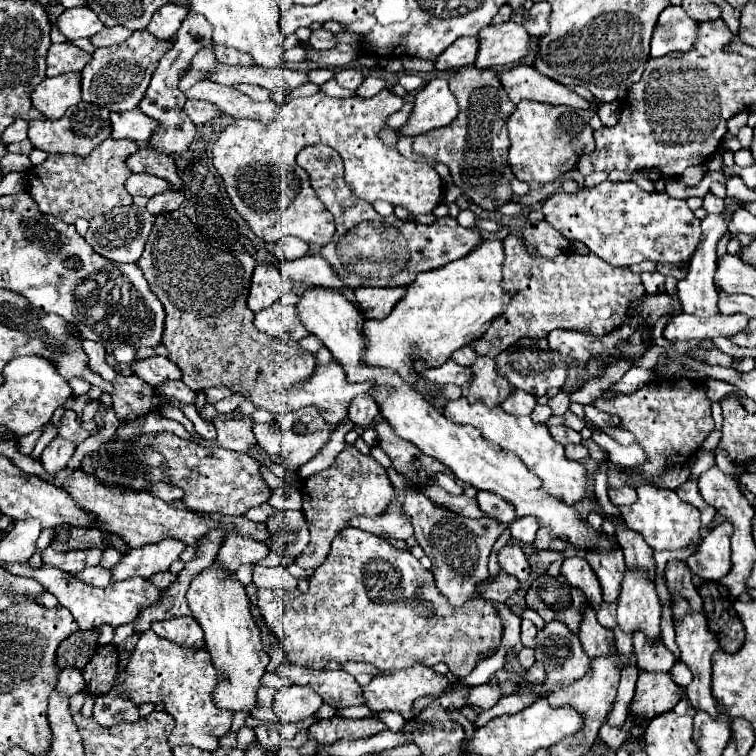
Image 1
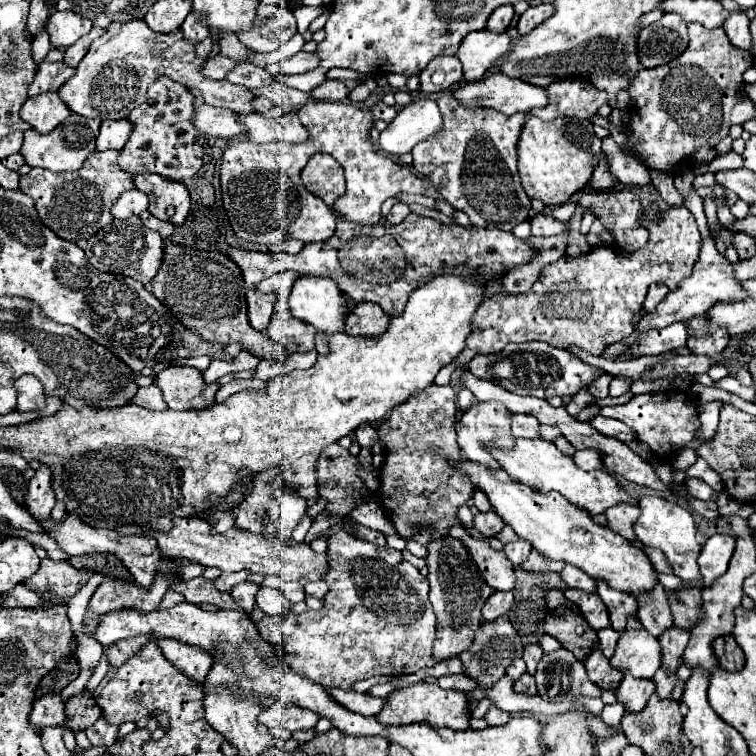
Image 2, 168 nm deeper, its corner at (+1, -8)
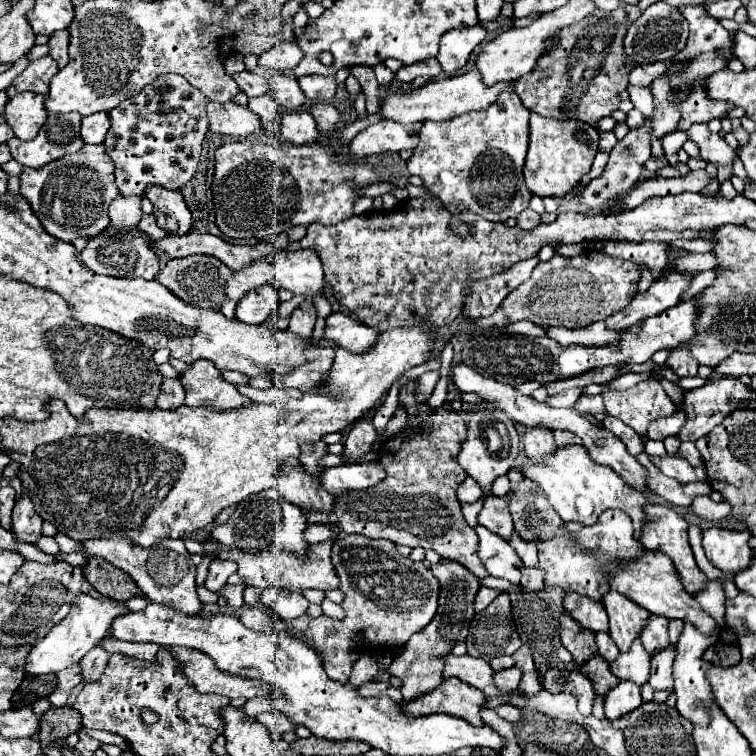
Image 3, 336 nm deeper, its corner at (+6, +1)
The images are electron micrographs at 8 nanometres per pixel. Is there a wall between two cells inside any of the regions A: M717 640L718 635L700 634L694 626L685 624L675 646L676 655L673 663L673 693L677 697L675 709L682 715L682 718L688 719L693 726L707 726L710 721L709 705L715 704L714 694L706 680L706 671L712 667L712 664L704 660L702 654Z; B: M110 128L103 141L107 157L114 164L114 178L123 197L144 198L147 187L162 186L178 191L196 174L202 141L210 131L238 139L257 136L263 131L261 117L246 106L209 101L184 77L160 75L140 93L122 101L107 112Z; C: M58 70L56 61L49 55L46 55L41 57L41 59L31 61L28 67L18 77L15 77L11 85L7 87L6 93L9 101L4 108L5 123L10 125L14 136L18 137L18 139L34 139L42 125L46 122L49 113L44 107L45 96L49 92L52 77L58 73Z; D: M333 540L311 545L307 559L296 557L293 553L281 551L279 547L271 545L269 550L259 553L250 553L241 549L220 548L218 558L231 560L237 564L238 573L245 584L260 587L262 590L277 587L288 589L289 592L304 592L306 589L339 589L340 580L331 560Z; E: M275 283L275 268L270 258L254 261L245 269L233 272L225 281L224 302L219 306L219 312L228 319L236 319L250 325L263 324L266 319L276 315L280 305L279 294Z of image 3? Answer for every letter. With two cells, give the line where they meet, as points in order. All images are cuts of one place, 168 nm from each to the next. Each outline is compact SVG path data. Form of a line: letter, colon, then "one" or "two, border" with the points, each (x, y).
A: one
B: two, border (209, 101), (206, 104), (209, 129)
C: two, border (44, 96), (26, 90), (9, 98)
D: one
E: two, border (273, 284), (266, 283), (252, 288), (235, 306), (234, 314), (236, 318)

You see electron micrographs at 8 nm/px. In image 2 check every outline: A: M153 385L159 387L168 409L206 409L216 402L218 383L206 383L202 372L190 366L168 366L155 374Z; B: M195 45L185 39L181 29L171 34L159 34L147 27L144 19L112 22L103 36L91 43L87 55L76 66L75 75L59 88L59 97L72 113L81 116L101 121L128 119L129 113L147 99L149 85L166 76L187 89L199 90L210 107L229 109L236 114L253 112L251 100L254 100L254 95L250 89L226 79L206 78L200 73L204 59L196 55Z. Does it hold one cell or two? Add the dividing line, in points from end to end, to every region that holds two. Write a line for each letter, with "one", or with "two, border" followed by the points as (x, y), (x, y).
A: one
B: one

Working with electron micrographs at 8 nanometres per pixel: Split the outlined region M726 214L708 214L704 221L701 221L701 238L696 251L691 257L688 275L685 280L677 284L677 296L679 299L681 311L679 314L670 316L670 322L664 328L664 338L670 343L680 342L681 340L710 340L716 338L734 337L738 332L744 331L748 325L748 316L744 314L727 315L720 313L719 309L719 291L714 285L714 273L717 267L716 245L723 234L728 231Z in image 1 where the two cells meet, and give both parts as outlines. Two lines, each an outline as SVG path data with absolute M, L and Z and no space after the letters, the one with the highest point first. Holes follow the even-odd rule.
M708 214L704 221L701 221L701 238L696 251L691 257L688 275L685 280L677 284L677 296L679 299L681 311L685 314L698 316L698 318L715 317L720 313L719 309L719 291L714 285L714 273L717 267L716 245L723 234L728 231L726 214Z
M718 313L715 317L698 318L698 316L679 314L670 316L670 322L664 328L664 338L670 343L680 342L681 340L710 340L716 338L734 337L738 332L744 331L748 325L748 316L744 314L727 315Z

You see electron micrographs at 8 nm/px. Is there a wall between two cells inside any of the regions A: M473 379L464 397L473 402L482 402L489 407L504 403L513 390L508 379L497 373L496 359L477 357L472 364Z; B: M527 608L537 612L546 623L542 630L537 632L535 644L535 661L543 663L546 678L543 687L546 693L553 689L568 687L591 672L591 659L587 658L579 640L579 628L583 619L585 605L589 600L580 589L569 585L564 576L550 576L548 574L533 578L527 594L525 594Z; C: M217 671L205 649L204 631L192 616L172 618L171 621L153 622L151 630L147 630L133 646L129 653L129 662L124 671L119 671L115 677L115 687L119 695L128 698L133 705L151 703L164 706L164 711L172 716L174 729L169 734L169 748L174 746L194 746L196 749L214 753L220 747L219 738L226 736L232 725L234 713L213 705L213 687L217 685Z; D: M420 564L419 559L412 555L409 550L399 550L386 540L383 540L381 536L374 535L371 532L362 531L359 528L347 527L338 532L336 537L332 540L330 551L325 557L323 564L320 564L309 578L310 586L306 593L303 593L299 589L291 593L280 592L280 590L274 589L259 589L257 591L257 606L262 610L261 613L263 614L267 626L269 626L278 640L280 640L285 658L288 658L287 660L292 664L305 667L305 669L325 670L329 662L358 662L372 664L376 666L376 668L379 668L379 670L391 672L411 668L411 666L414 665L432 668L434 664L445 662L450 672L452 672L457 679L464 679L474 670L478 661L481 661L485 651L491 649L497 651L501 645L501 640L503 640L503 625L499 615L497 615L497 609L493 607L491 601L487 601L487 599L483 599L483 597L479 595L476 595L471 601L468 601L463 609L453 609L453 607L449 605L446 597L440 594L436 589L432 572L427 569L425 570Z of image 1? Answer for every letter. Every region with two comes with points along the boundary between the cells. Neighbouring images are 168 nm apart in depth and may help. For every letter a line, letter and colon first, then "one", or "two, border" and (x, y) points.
A: one
B: two, border (546, 623), (553, 620), (561, 621), (576, 634)
C: two, border (151, 628), (159, 636), (185, 648), (197, 649), (204, 647)
D: one

